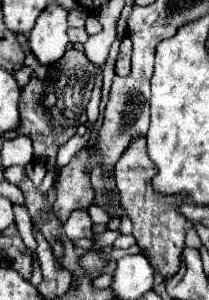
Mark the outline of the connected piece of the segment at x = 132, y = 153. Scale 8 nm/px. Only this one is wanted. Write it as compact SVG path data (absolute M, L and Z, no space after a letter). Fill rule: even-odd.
M137 135L115 165L115 177L117 177L117 187L121 193L121 205L127 209L127 213L133 221L133 235L137 239L137 245L143 251L147 251L147 257L151 261L153 269L159 269L163 277L171 277L179 269L179 257L185 247L187 219L179 211L179 205L183 205L187 197L183 197L183 193L161 195L159 191L155 191L151 185L151 179L155 177L155 173L157 173L157 169L151 163L149 153L147 153L147 139L145 139L145 135Z

